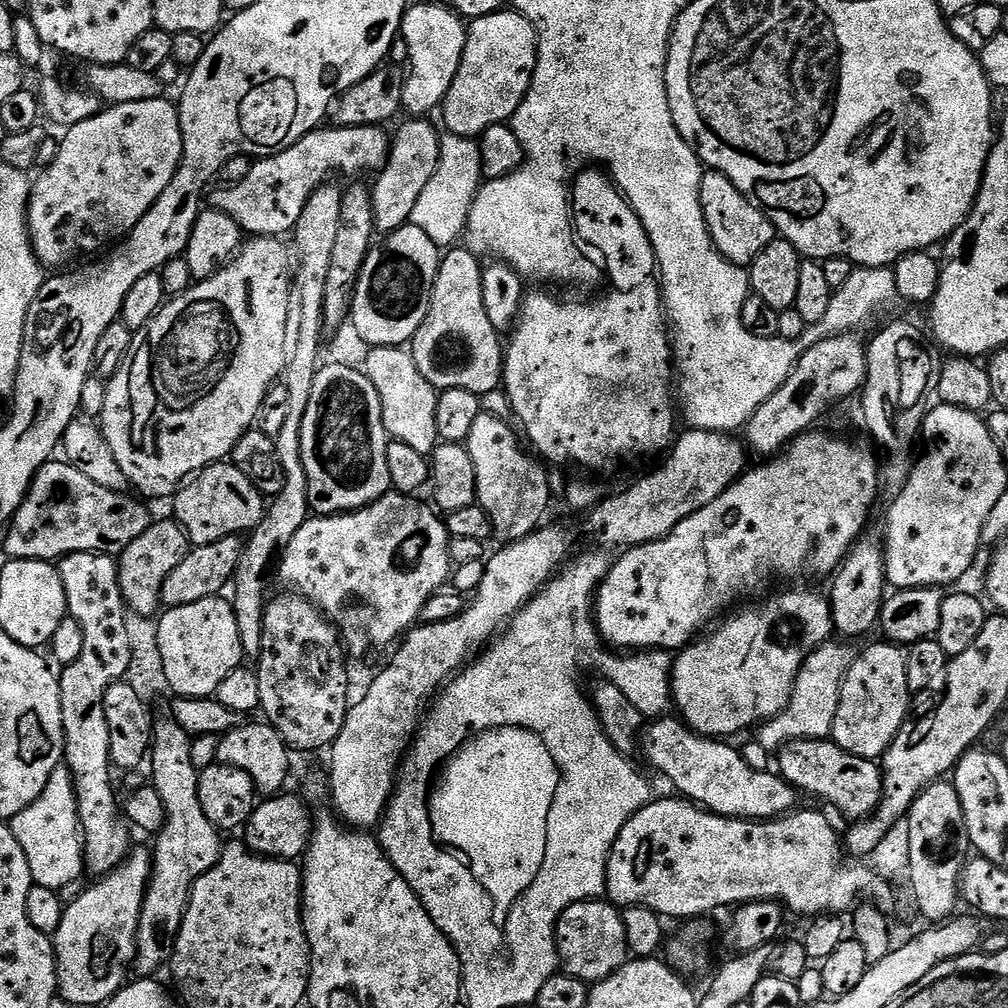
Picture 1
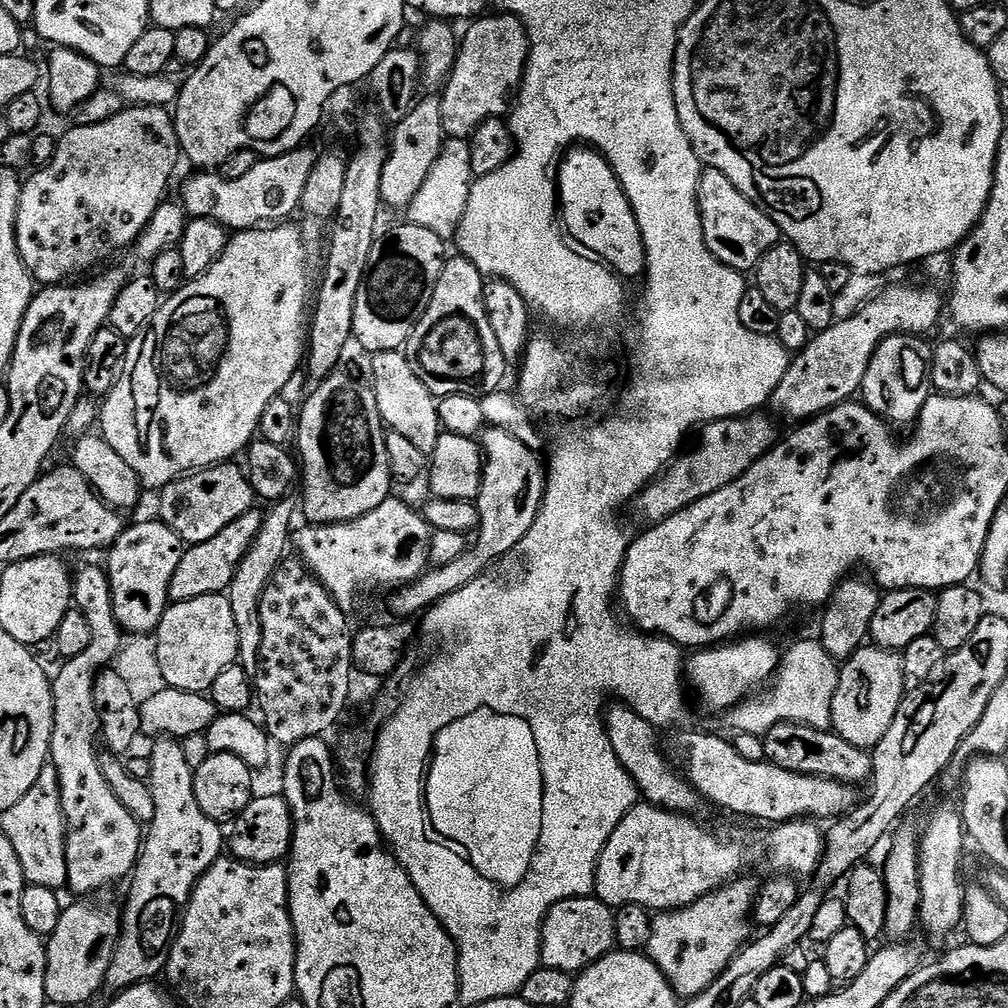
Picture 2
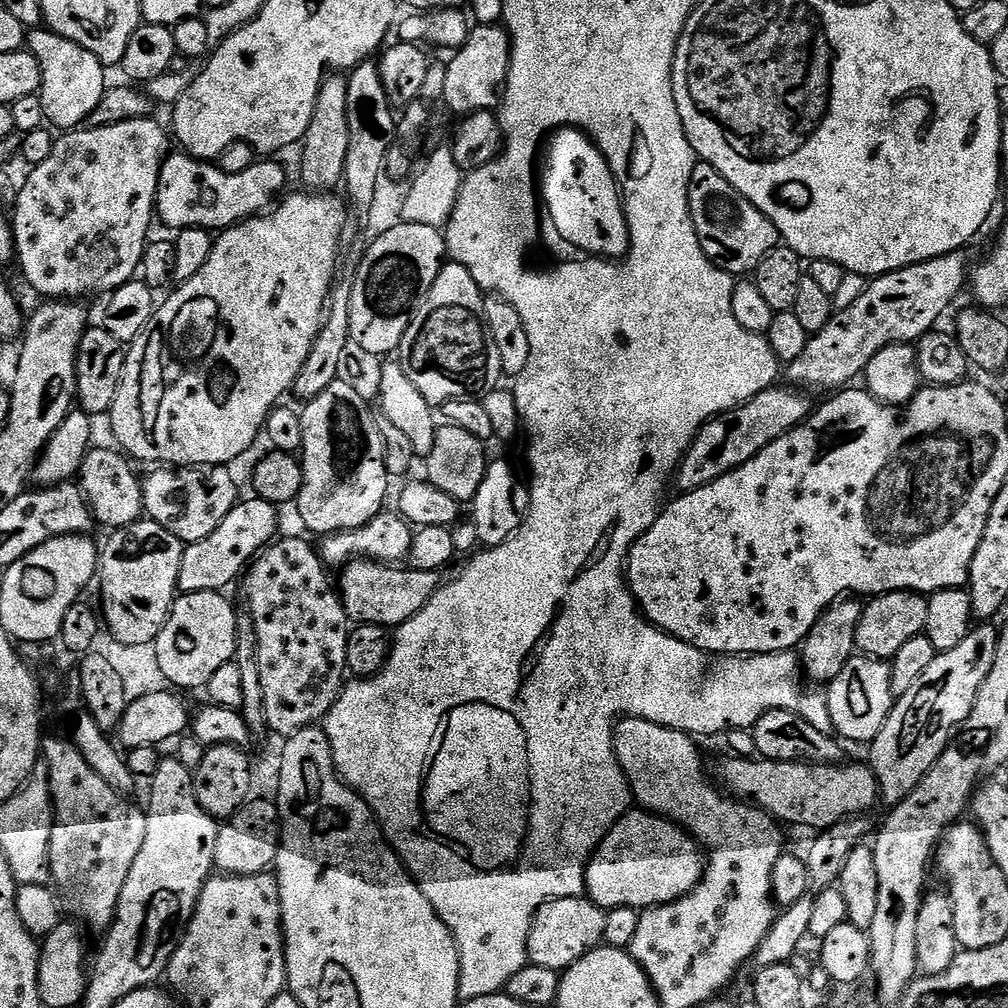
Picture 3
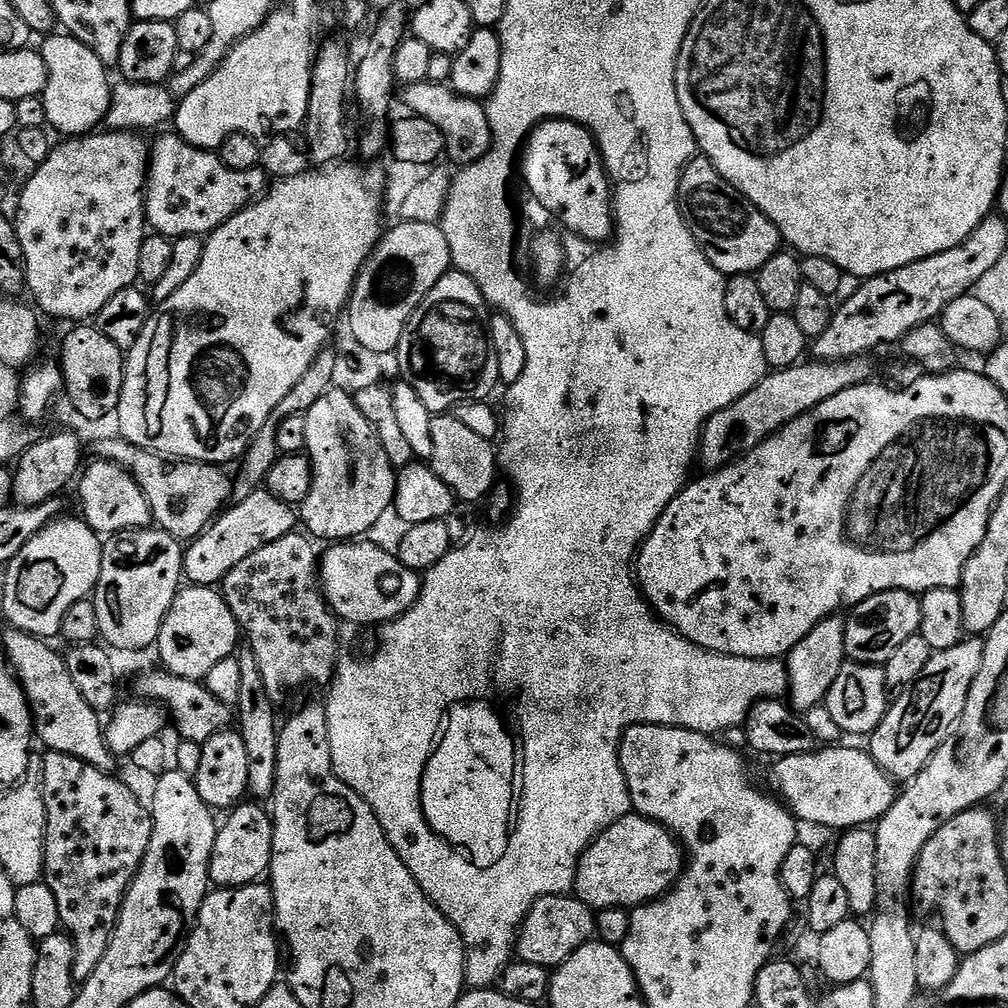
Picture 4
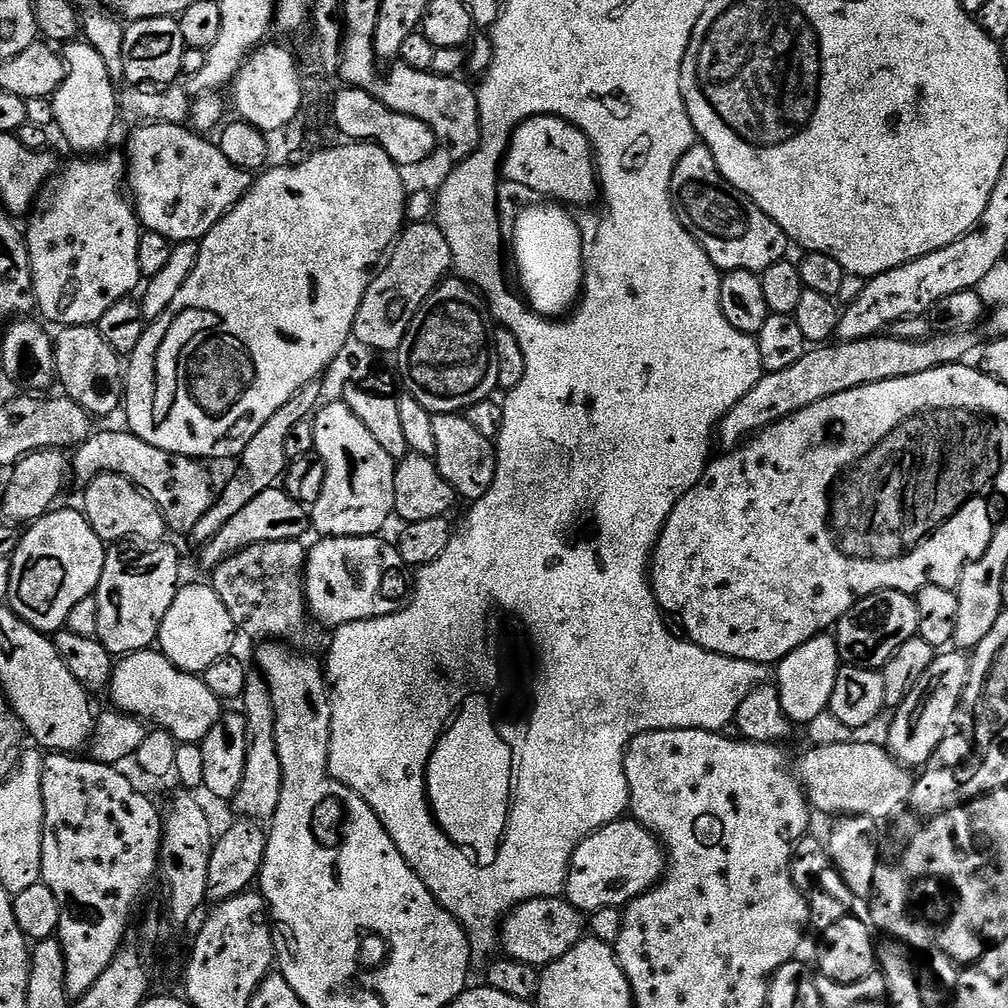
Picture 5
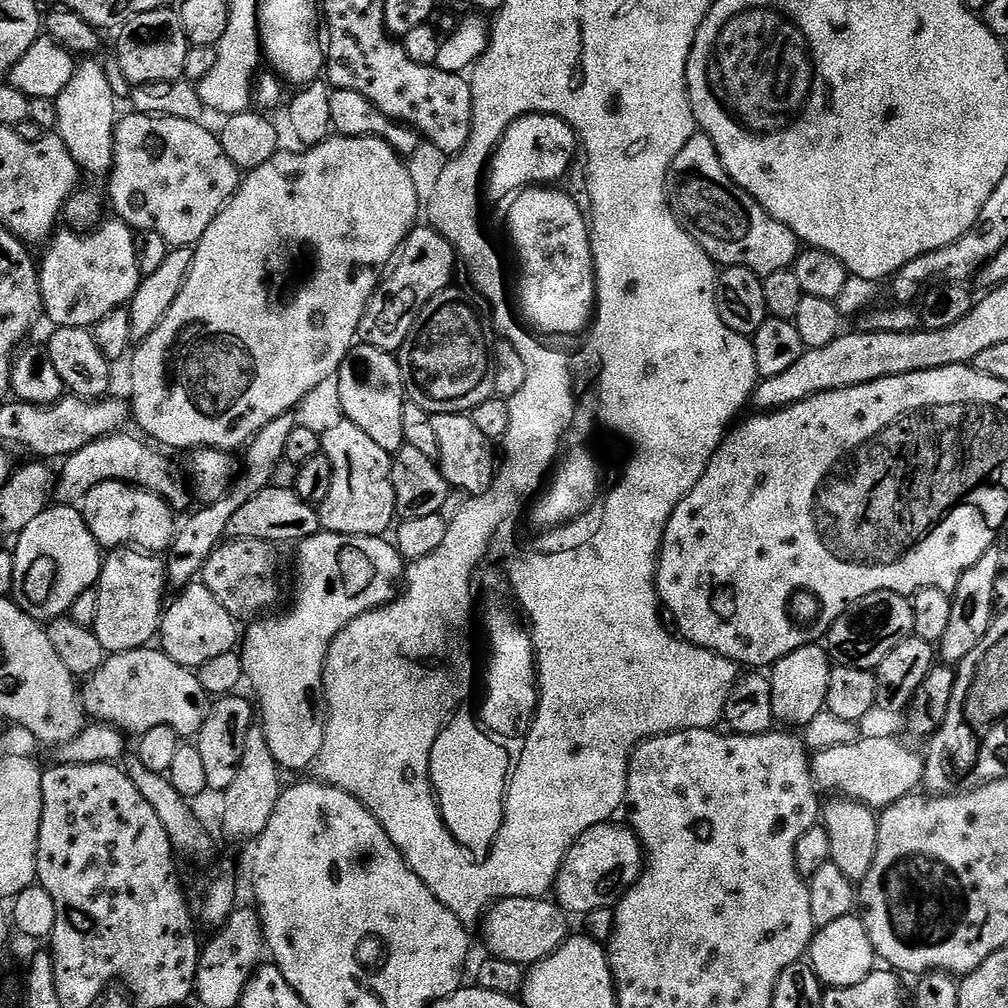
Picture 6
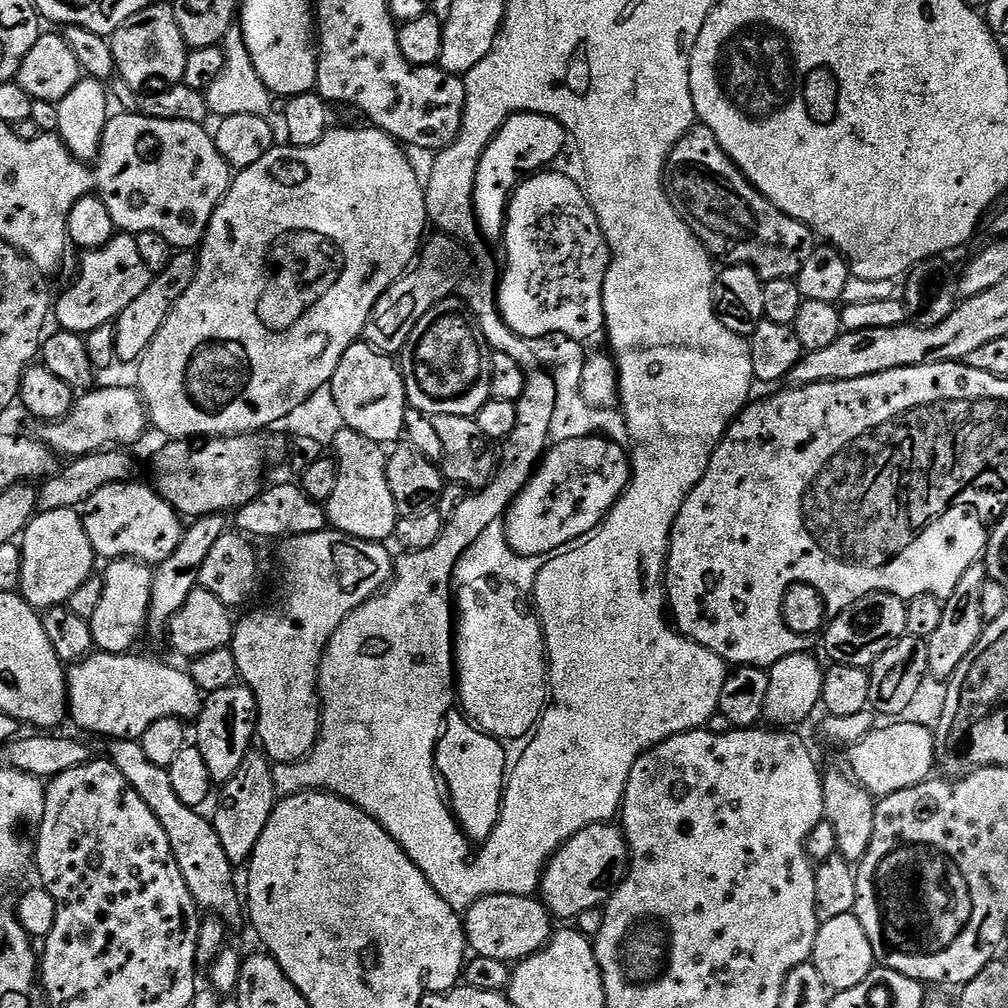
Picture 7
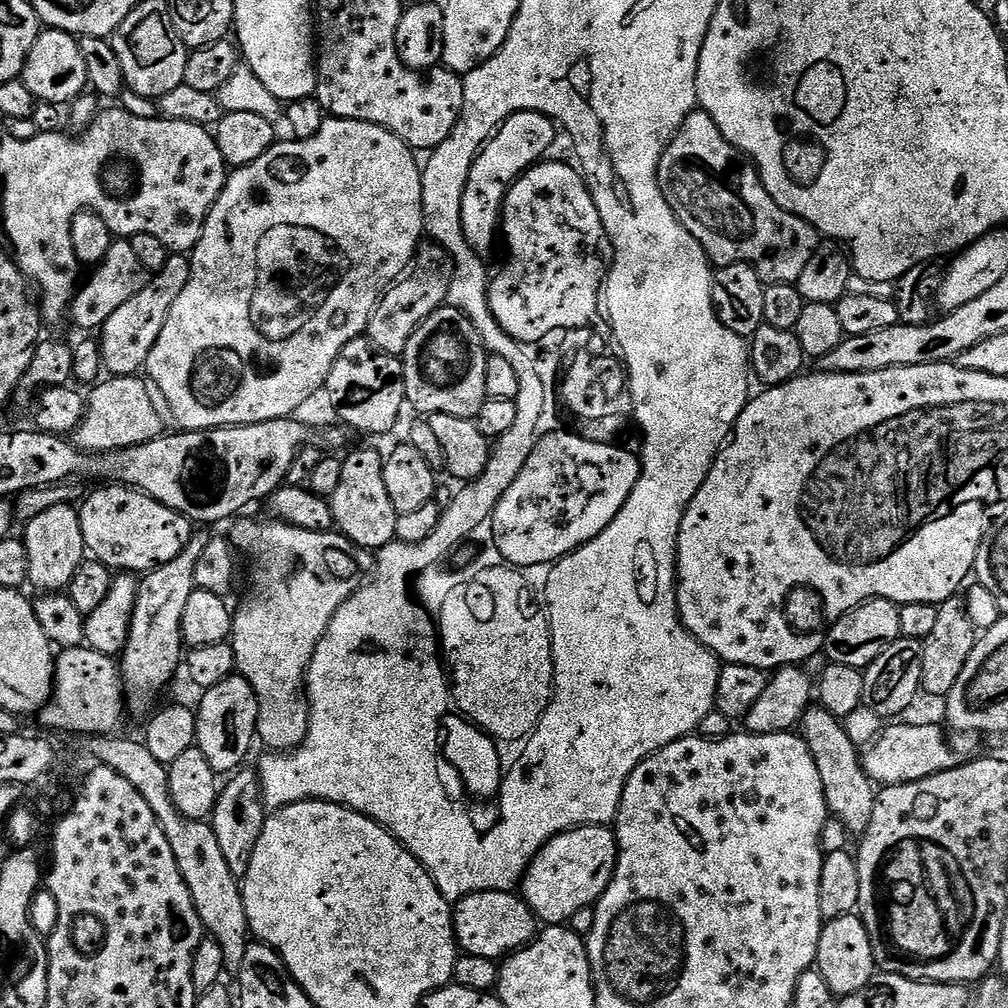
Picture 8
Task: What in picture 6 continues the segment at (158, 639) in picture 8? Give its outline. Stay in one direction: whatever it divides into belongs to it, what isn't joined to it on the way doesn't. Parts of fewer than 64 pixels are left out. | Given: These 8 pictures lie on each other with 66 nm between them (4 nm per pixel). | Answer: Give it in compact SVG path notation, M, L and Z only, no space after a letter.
M289 414L274 418L274 422L270 422L262 431L257 432L243 449L244 469L241 472L239 469L238 479L230 491L222 498L218 498L218 502L197 507L191 513L193 516L185 524L183 521L179 525L176 536L172 539L172 547L166 553L168 583L173 589L187 588L203 573L210 554L228 536L230 518L234 518L234 514L238 514L238 510L242 510L242 506L246 506L246 502L250 502L254 494L258 494L273 483L272 475L275 474L276 467L285 463L286 438L290 438L290 434L296 428L296 417Z

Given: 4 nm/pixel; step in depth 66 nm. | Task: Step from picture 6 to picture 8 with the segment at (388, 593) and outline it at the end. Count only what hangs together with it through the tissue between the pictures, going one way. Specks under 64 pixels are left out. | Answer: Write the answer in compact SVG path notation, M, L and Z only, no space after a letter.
M275 518L244 519L237 519L231 525L230 543L237 553L248 555L253 568L252 585L240 609L235 609L230 643L237 661L236 672L254 686L254 694L258 698L260 709L256 735L259 743L264 743L273 753L287 754L299 748L308 733L306 677L310 658L314 658L314 650L318 642L322 642L334 614L338 614L340 607L362 587L366 574L373 571L374 556L369 549L357 548L347 536L336 530L311 532L298 530Z

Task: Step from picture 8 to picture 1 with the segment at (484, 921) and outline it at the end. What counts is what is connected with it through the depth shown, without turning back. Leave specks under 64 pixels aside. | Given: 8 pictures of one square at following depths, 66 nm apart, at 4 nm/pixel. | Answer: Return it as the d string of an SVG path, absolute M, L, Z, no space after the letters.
M604 898L574 900L556 919L556 956L569 973L594 982L618 968L629 955L624 917L617 905Z

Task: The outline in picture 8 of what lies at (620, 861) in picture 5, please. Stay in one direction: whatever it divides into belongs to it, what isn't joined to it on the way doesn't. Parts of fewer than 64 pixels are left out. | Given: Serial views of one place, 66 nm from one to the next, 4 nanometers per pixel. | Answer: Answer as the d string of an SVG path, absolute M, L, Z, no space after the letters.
M588 824L584 828L574 828L571 832L563 832L554 837L532 859L532 864L524 873L522 895L524 901L532 907L537 921L544 926L564 926L578 914L578 910L590 908L602 898L606 886L610 886L612 875L616 869L616 833L611 827L602 824Z

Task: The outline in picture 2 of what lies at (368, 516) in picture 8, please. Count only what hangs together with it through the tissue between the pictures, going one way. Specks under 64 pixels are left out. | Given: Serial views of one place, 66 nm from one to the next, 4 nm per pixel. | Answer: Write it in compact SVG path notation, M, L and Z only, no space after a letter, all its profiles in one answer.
M337 370L326 379L319 381L315 385L316 388L312 392L312 397L301 407L298 412L298 445L300 444L300 452L298 451L298 460L302 465L302 488L304 484L304 504L302 500L302 516L304 512L305 521L308 524L345 524L351 520L362 518L362 514L370 514L370 510L374 510L378 506L382 506L382 502L386 502L392 495L392 487L394 481L392 478L392 467L388 461L386 454L386 442L384 441L385 427L384 421L380 418L378 410L378 402L376 396L372 392L371 387L365 386L361 381L355 380L344 371Z

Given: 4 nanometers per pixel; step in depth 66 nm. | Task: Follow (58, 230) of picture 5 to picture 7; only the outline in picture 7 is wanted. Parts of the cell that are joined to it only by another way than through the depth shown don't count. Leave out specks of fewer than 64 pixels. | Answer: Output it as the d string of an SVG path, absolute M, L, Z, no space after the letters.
M116 234L108 244L85 251L80 257L80 273L76 281L55 301L54 320L60 323L63 331L86 334L119 318L122 310L126 310L126 306L152 284L154 274L142 263L138 242L132 234Z

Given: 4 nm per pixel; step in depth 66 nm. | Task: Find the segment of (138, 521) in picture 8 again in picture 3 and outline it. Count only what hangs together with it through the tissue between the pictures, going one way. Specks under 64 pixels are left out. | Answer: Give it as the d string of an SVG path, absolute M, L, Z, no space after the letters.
M99 446L89 448L78 477L78 487L92 510L95 523L105 524L108 530L124 528L141 519L146 512L141 477L139 475L136 477L129 457L119 451L116 452L111 452L108 448L99 448Z

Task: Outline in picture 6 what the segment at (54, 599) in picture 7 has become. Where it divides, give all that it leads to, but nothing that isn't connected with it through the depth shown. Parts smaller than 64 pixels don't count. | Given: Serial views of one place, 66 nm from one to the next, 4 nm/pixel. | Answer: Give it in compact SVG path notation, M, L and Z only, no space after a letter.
M49 506L26 530L15 537L14 586L11 599L30 618L56 620L72 611L82 594L97 587L102 567L102 549L90 534L83 511L76 506Z

